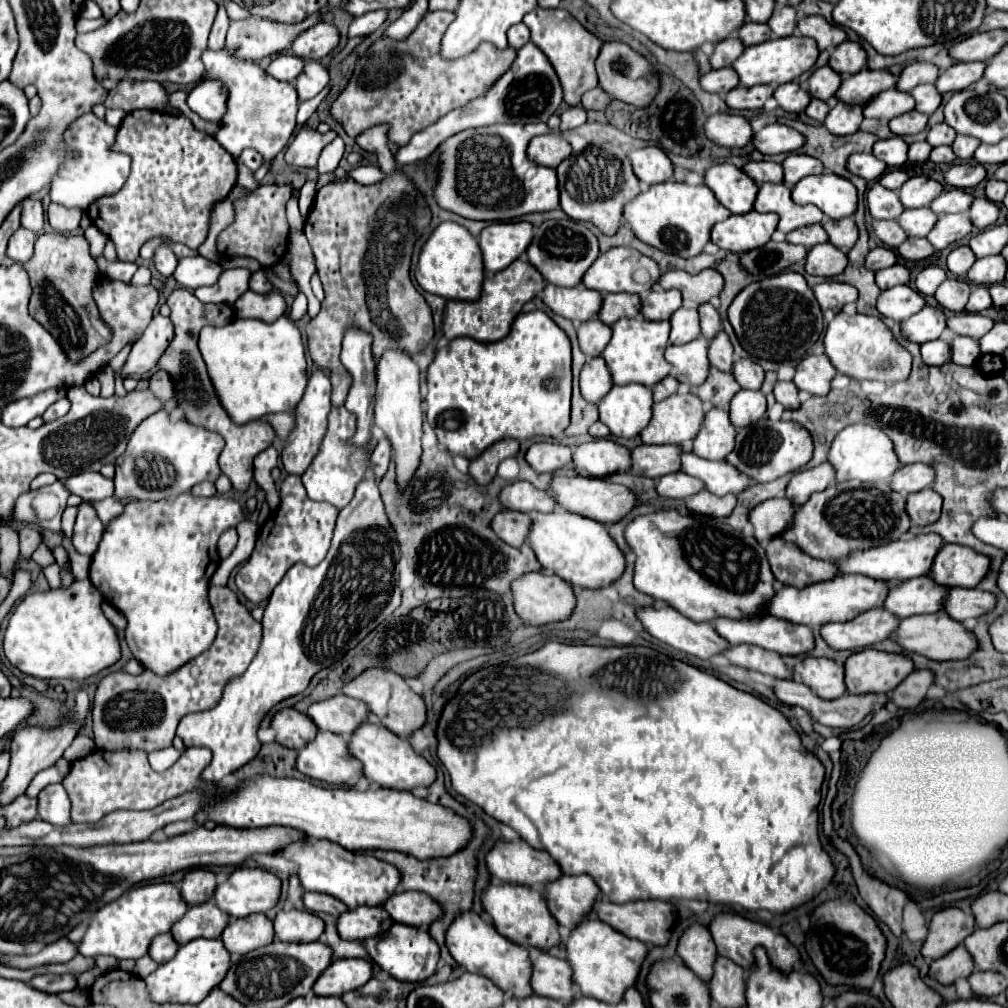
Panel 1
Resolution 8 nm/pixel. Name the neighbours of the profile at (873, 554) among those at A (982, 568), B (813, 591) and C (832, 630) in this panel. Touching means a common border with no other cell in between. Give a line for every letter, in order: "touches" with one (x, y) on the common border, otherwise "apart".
A: touches (934, 557)
B: touches (866, 575)
C: apart

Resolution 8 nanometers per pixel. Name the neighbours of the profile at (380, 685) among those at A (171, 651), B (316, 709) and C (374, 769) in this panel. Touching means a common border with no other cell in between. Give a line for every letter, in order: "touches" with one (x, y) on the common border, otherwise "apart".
A: apart
B: touches (358, 699)
C: touches (391, 730)

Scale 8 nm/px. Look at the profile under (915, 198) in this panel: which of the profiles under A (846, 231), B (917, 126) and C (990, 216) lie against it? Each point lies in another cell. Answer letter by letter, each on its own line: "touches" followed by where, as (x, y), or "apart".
A: apart
B: apart
C: apart

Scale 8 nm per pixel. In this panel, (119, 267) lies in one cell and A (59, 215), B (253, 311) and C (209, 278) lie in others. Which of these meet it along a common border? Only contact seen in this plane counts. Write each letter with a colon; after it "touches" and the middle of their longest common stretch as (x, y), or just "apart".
A: apart
B: apart
C: apart

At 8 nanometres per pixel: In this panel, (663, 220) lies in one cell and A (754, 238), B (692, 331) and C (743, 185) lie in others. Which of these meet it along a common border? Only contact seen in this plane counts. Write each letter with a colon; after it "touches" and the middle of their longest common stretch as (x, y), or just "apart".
A: touches (715, 224)
B: apart
C: touches (717, 199)

